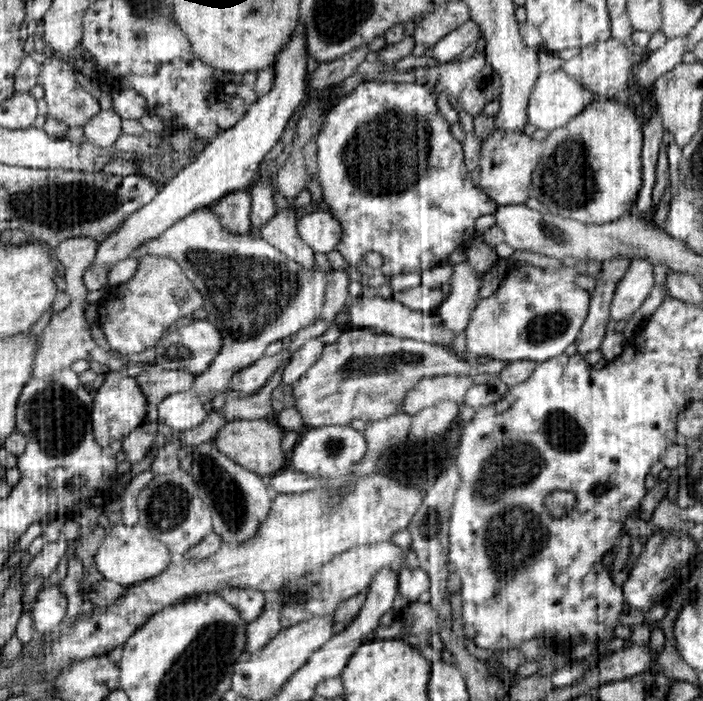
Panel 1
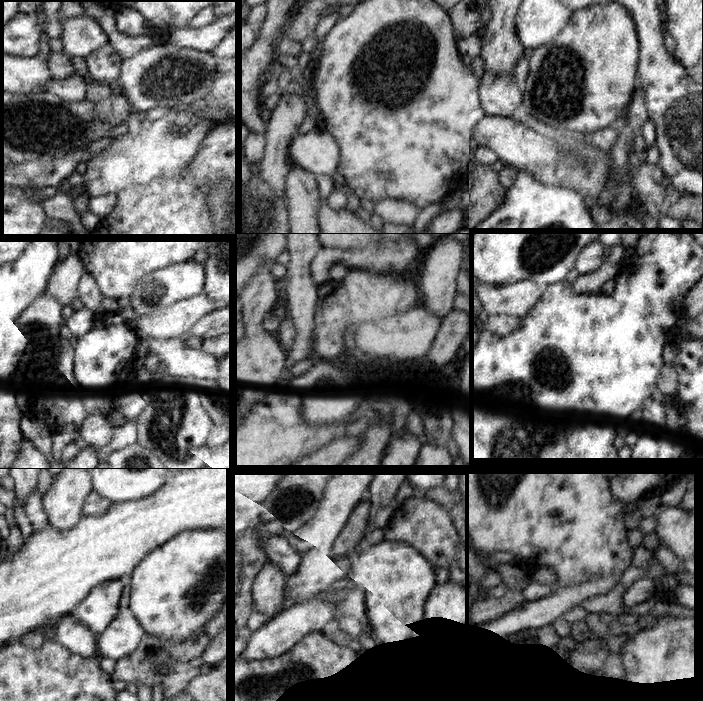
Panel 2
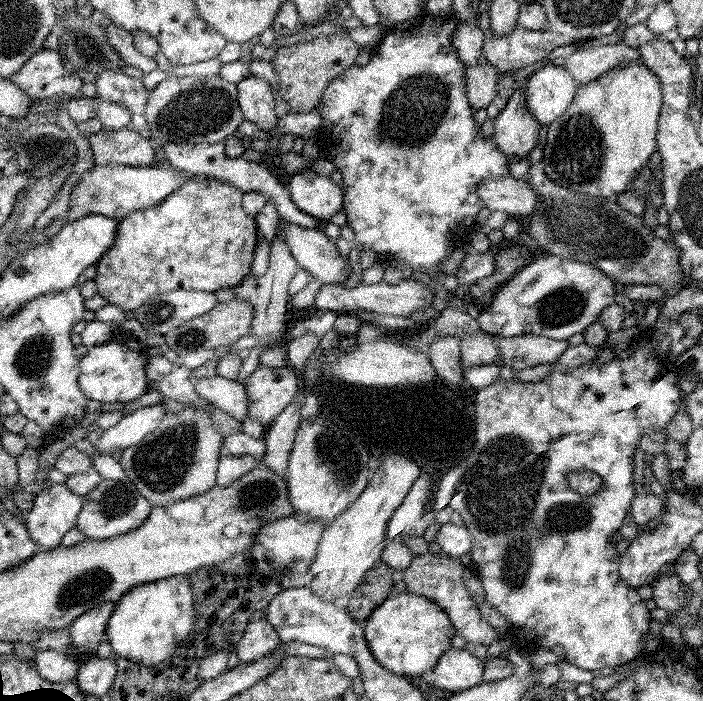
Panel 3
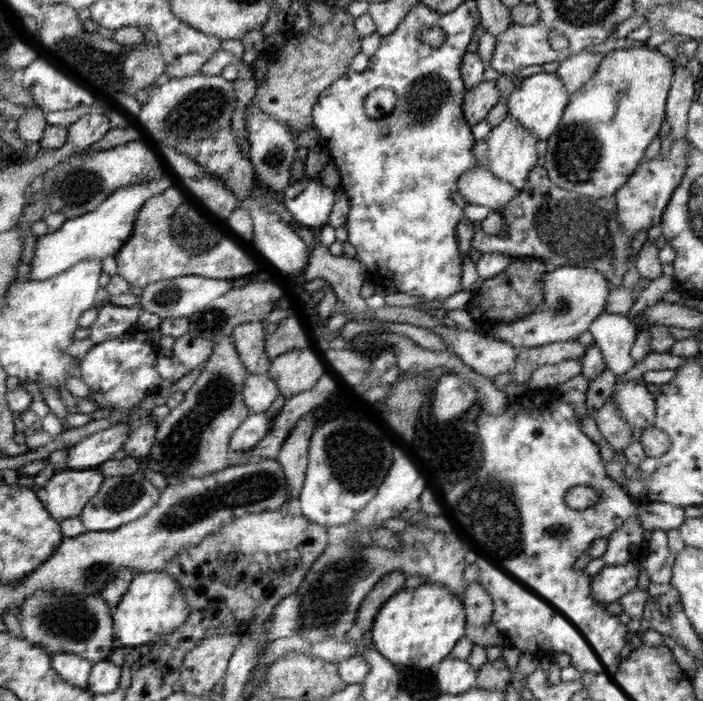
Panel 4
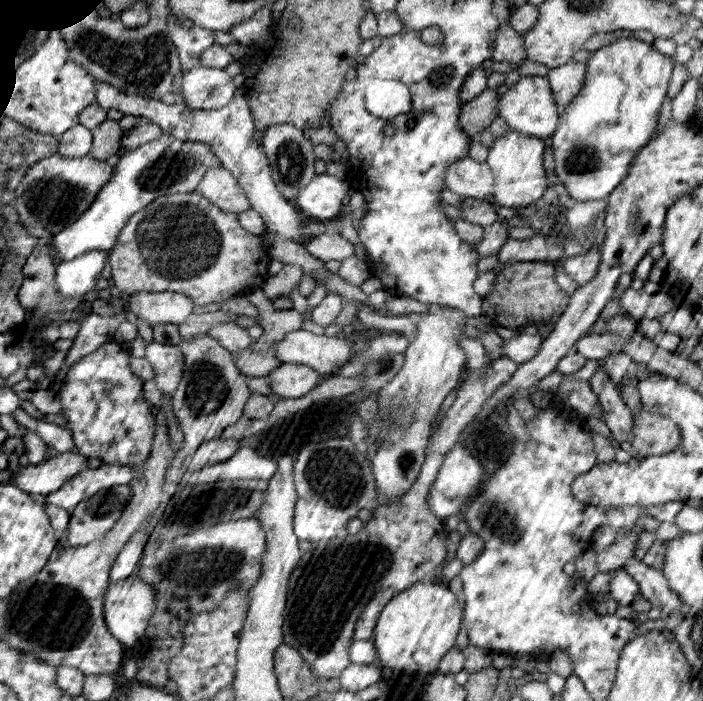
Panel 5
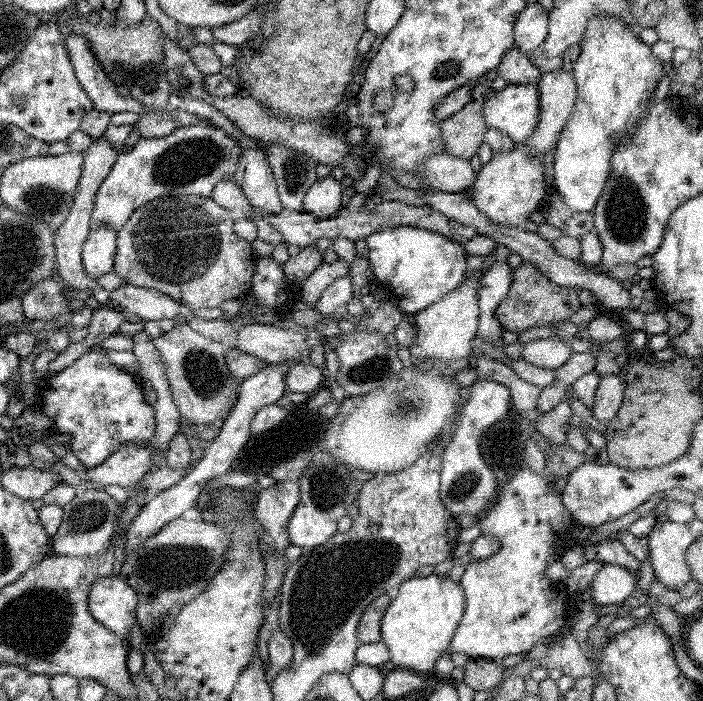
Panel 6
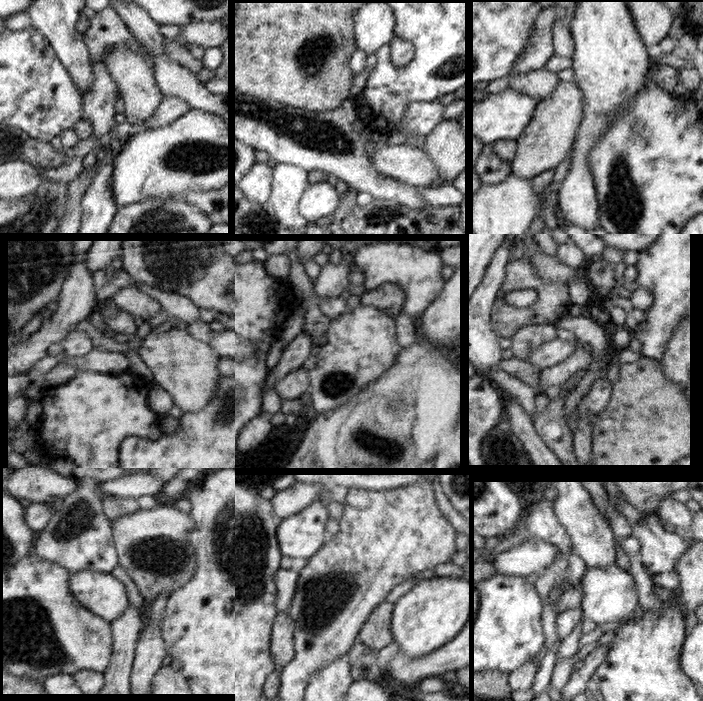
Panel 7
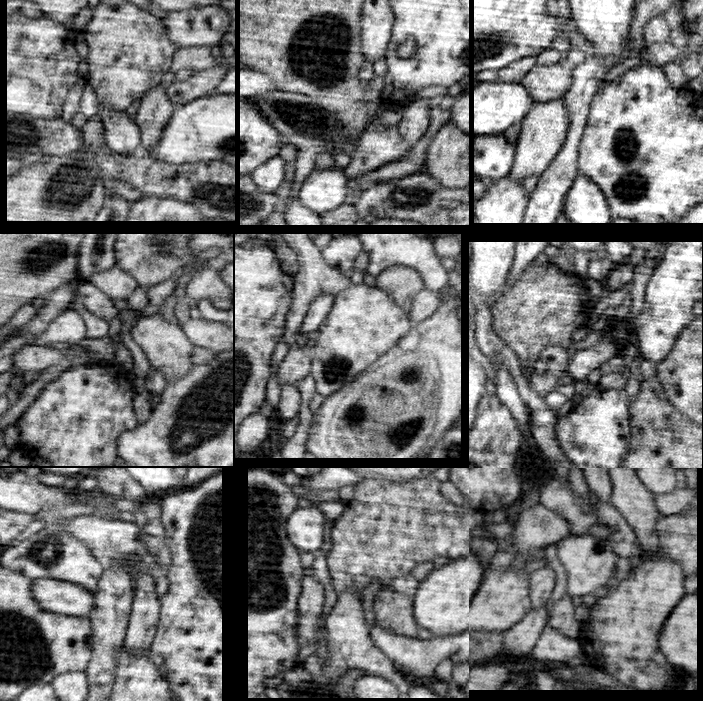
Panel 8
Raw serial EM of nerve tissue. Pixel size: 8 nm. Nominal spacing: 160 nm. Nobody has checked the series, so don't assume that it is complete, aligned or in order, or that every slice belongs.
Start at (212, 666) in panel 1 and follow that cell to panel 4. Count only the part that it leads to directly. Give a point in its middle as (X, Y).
(153, 607)

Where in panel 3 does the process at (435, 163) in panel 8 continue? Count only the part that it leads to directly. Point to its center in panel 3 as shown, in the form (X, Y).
(481, 80)

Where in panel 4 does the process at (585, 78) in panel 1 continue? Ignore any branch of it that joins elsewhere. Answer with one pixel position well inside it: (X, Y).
(577, 69)

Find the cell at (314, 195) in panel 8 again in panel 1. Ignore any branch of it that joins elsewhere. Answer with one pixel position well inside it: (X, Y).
(320, 229)

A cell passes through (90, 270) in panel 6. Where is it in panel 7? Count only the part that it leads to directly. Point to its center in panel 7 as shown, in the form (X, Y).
(99, 208)

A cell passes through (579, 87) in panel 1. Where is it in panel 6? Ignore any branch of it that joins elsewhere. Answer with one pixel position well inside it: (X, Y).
(516, 110)

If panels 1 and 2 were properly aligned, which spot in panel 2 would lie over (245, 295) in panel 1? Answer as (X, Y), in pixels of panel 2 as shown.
(248, 218)

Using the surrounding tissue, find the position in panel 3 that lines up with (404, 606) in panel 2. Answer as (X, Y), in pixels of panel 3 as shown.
(413, 656)

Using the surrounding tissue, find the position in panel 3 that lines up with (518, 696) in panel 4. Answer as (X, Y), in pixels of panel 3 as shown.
(518, 698)

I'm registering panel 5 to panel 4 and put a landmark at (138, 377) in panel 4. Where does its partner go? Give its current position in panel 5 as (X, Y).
(130, 384)

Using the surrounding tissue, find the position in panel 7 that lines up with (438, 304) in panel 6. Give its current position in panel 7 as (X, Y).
(428, 311)

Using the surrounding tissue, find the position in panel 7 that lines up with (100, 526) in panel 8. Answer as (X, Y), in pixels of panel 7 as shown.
(116, 520)

